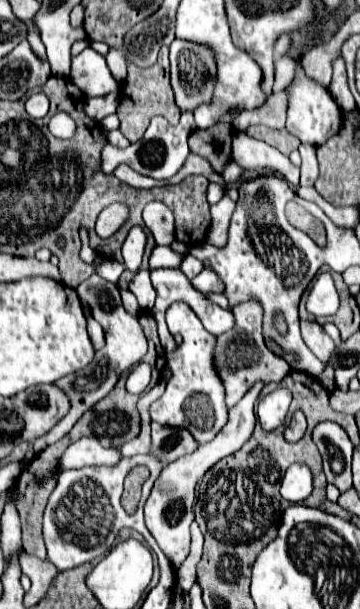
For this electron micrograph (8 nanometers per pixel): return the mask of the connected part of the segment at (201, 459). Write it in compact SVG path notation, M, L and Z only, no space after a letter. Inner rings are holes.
M254 385L246 397L242 399L242 403L238 403L234 409L230 409L230 417L228 423L222 427L222 431L206 445L200 445L194 453L184 455L172 463L168 463L160 477L156 479L152 493L144 505L144 515L146 515L146 527L152 533L152 537L156 539L156 543L160 545L160 549L170 557L174 569L180 567L180 563L186 559L188 551L190 551L190 523L194 521L194 503L196 503L196 487L198 483L204 479L206 471L212 469L220 459L236 453L252 435L254 425L256 425L256 417L254 417L254 403L258 399L262 385Z

